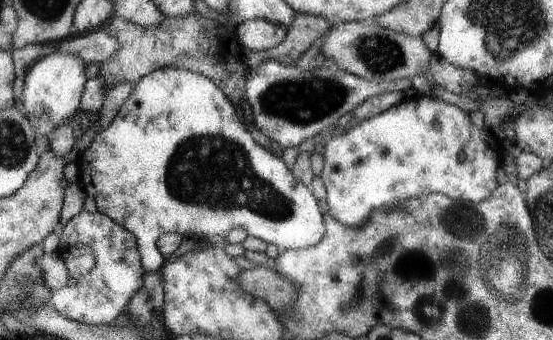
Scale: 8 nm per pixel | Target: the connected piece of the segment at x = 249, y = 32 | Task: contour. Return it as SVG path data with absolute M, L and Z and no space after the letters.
M264 19L245 20L237 25L235 32L244 48L267 51L284 40L288 27Z

